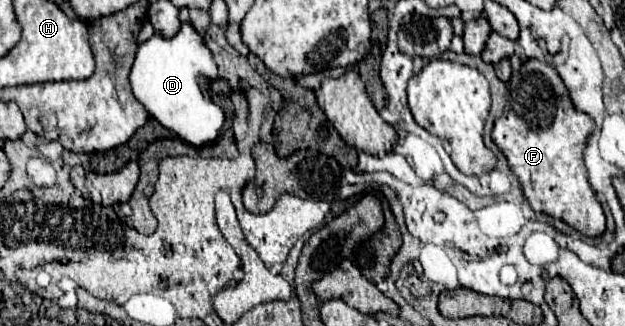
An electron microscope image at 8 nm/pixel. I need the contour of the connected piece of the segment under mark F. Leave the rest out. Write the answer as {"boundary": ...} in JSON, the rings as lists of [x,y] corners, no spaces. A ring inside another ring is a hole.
{"boundary":[[[528,60],[518,72],[512,74],[508,82],[508,102],[502,118],[494,122],[492,140],[508,158],[510,170],[518,176],[524,196],[528,198],[534,212],[542,212],[564,220],[568,226],[576,228],[584,236],[602,236],[606,232],[606,218],[596,192],[588,182],[588,172],[584,166],[586,140],[594,134],[596,124],[592,116],[578,112],[570,100],[568,88],[564,86],[558,72],[540,60]]]}

